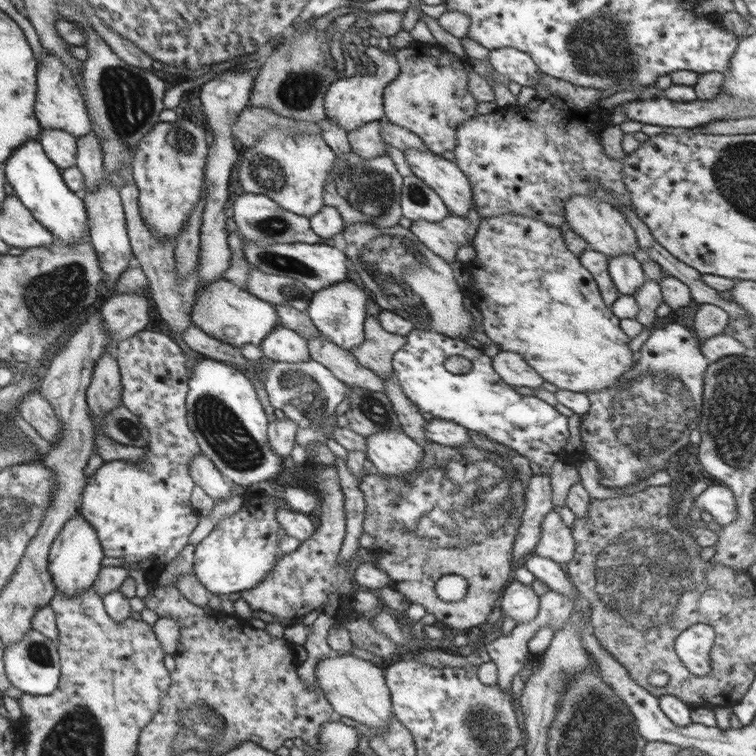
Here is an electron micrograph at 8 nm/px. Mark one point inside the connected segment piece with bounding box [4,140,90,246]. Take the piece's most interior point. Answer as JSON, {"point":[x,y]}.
{"point":[37,181]}

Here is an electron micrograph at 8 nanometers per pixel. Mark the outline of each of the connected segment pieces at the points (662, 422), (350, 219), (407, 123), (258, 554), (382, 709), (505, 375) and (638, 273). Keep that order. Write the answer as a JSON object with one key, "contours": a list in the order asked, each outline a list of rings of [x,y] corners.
{"contours":[[[[670,323],[668,325],[655,325],[655,330],[650,334],[650,338],[641,344],[638,352],[638,362],[632,370],[628,370],[626,374],[620,376],[620,380],[616,382],[614,387],[600,392],[584,392],[590,400],[591,406],[587,414],[581,416],[580,433],[582,436],[582,447],[580,449],[583,457],[594,460],[598,464],[599,472],[601,473],[600,485],[608,488],[618,489],[621,491],[622,487],[630,486],[639,480],[646,478],[643,477],[644,471],[650,467],[664,468],[665,463],[676,454],[681,448],[688,445],[689,434],[692,430],[697,429],[701,419],[701,412],[703,406],[703,376],[710,364],[710,360],[702,355],[699,348],[700,338],[686,326],[679,323]]],[[[351,151],[346,154],[346,158],[336,156],[326,183],[324,204],[336,208],[347,226],[361,223],[392,228],[399,224],[403,216],[400,204],[403,177],[388,155],[364,160]]],[[[413,44],[394,54],[400,72],[383,92],[385,118],[416,134],[428,150],[440,155],[454,150],[458,125],[477,114],[478,102],[468,90],[469,61],[440,45]]],[[[250,491],[241,508],[221,519],[200,544],[195,546],[194,575],[212,594],[225,597],[232,592],[251,590],[270,576],[280,552],[278,544],[287,536],[276,519],[276,510],[289,508],[277,496],[261,496]]],[[[332,652],[330,656],[320,660],[317,664],[316,677],[326,695],[326,699],[334,707],[340,716],[347,716],[370,728],[369,738],[380,736],[390,726],[393,716],[391,706],[390,689],[382,670],[378,666],[352,654],[337,654]]],[[[500,350],[493,358],[493,367],[510,387],[538,389],[545,381],[521,354],[510,352],[510,350]]],[[[612,256],[608,260],[608,270],[620,294],[634,295],[646,282],[640,258],[634,256]]]]}

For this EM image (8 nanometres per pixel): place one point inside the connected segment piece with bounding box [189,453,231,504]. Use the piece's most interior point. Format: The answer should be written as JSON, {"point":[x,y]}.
{"point":[203,471]}

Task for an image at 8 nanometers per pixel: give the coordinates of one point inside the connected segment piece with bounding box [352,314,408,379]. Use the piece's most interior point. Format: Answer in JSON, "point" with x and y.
{"point":[376,353]}

